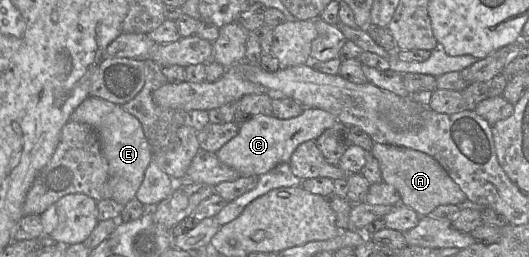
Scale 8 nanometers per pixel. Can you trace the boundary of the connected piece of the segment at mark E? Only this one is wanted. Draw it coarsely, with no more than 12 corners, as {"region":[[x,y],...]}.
{"region":[[92,96],[69,120],[96,132],[111,199],[136,198],[152,152],[140,122]]}

